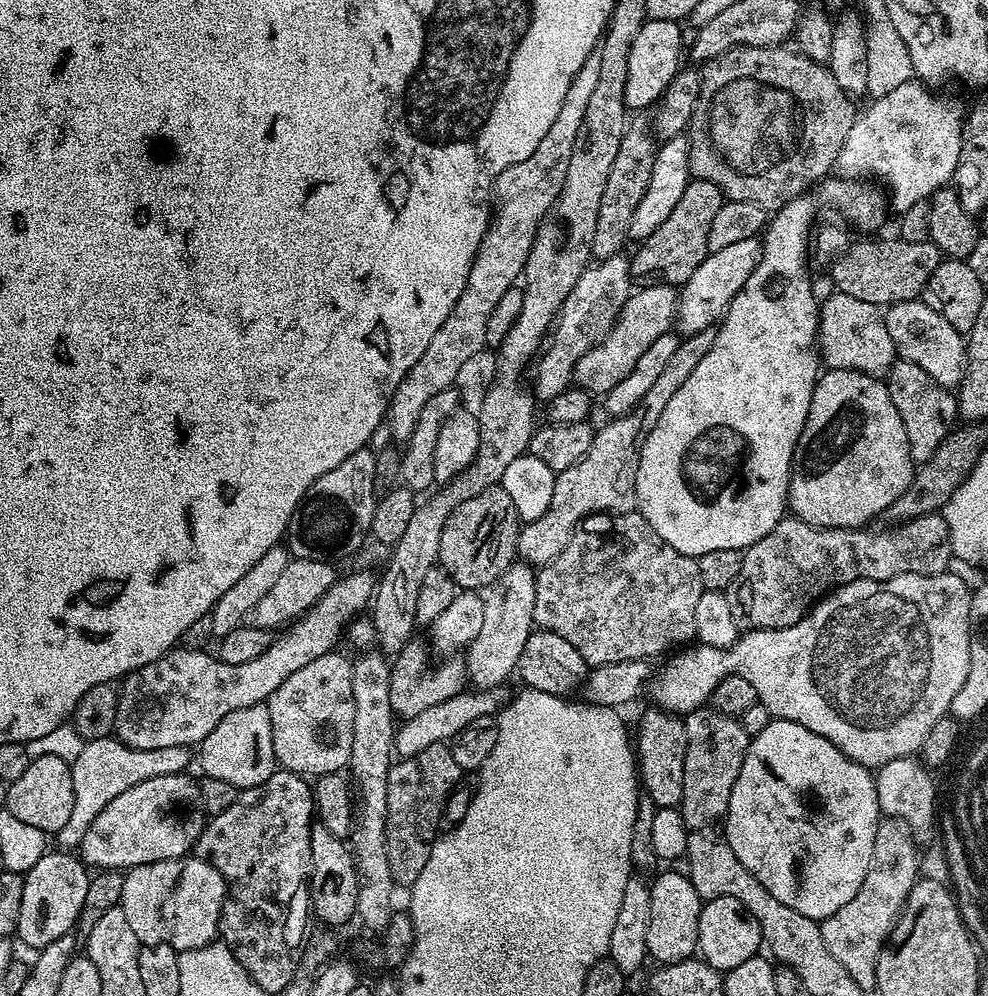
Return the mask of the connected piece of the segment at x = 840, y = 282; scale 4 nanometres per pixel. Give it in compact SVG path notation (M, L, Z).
M893 238L851 244L831 261L835 291L850 294L850 298L859 298L861 302L870 302L877 306L917 299L923 293L926 282L930 282L930 274L938 270L942 259L938 246L934 246L929 239L906 242Z

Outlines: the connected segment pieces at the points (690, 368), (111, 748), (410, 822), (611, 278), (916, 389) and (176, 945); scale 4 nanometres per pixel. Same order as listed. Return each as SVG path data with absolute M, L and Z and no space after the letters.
M716 328L698 330L698 334L683 337L674 350L666 367L660 371L659 377L650 385L650 390L642 394L638 403L624 416L613 416L601 428L597 427L592 434L590 450L574 466L556 473L554 494L550 498L550 506L546 506L546 514L542 518L527 521L516 534L516 555L529 566L543 566L550 563L572 537L572 533L580 527L587 516L597 514L615 514L618 512L637 511L636 475L640 472L640 440L648 436L652 427L662 421L662 410L670 403L670 398L682 390L686 378L694 374L694 366L706 358L710 346L714 344Z
M109 738L106 740L89 740L84 745L82 754L71 761L72 781L74 782L74 810L70 810L70 819L66 821L66 826L62 826L60 832L55 833L56 840L61 849L79 849L82 842L82 834L94 822L94 818L118 794L126 794L138 782L146 782L150 778L162 778L166 774L181 774L188 764L187 747L182 748L163 748L162 750L138 750L128 748L121 740Z
M447 743L427 746L416 756L400 758L388 770L386 782L386 854L390 862L390 874L393 885L410 886L422 874L426 861L430 858L432 844L438 838L436 827L440 824L440 815L444 812L444 803L452 792L452 787L462 779L458 762L450 758Z
M627 255L611 256L584 269L578 282L574 282L574 290L566 294L560 312L556 315L554 327L535 361L534 396L537 401L553 400L559 392L563 392L573 383L572 371L578 358L595 344L601 344L610 334L620 316L622 306L633 291L634 281L630 275L630 260Z
M900 358L893 364L886 377L890 402L902 414L902 426L906 426L906 438L910 442L913 461L917 465L925 464L942 446L958 420L958 400L951 391L942 390L939 384L922 370L922 366L914 366L914 362Z
M189 854L178 860L163 860L130 868L123 875L124 885L118 906L126 914L126 922L130 922L134 934L138 934L141 945L169 944L175 952L184 952L205 947L217 939L226 885L218 870L214 870L214 866Z

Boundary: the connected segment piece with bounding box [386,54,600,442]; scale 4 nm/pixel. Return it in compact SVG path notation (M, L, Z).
M593 54L582 62L582 68L578 74L574 74L570 88L566 90L566 98L562 98L558 118L554 118L550 130L546 130L534 154L530 154L530 158L522 158L522 162L502 170L502 174L496 176L494 211L472 260L466 286L454 310L450 310L446 322L438 326L438 334L430 338L430 346L426 346L422 358L410 366L406 378L402 378L388 401L386 425L393 441L406 442L410 434L414 434L414 425L418 422L418 414L422 414L422 406L426 406L434 394L442 394L442 390L453 387L461 365L473 354L486 348L484 339L490 336L490 325L498 302L502 294L506 294L506 290L510 290L521 279L540 221L548 215L552 203L558 198L560 187L564 185L566 166L570 166L578 129L582 126L582 118L586 118L586 105L590 103L598 83L599 61L599 55Z

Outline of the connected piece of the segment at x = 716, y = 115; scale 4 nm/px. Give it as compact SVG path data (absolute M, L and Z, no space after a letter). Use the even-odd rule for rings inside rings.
M736 46L726 50L718 58L707 61L703 65L701 90L693 107L692 118L687 124L689 170L698 180L709 180L718 186L725 197L738 202L754 202L754 206L763 208L765 213L775 214L782 206L786 206L794 198L804 195L817 182L829 175L828 171L836 168L836 159L842 150L842 142L846 142L846 134L850 134L850 126L856 121L858 108L855 108L853 97L847 96L834 82L834 74L825 65L814 62L806 53L789 46Z

